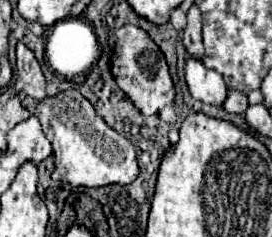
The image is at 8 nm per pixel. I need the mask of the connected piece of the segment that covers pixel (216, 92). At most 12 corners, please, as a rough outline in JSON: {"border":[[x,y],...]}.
{"border":[[191,57],[185,79],[193,99],[223,107],[227,85]]}

